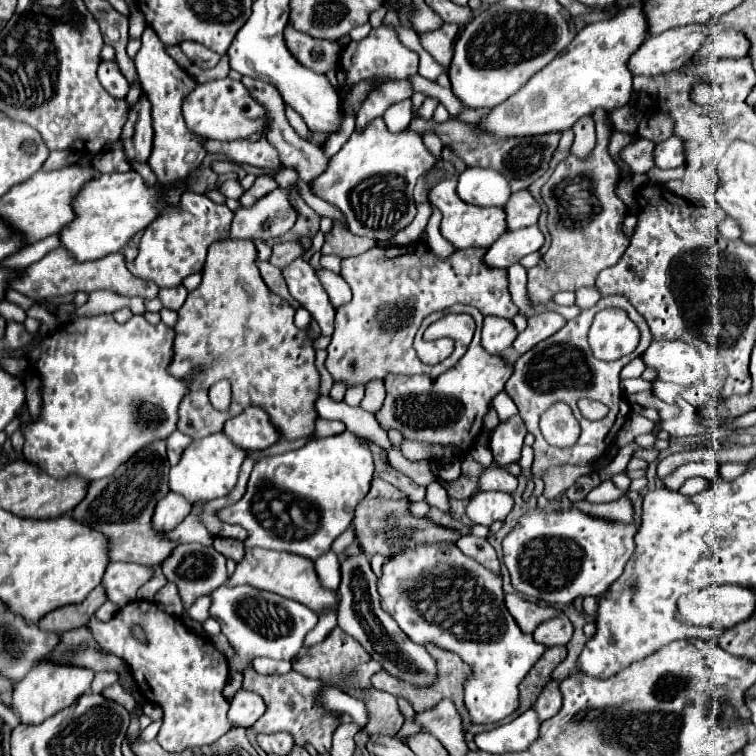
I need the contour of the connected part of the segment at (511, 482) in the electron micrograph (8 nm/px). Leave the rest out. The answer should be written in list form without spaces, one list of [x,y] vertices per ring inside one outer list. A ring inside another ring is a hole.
[[[491,466],[479,478],[479,493],[489,490],[512,493],[518,486],[517,476],[506,470]]]

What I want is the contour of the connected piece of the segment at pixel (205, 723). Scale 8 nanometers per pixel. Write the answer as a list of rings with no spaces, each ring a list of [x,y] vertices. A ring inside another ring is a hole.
[[[135,600],[121,608],[109,622],[93,618],[87,626],[93,630],[101,648],[121,656],[129,664],[143,698],[163,708],[163,726],[157,734],[157,742],[167,752],[213,744],[217,738],[235,728],[227,718],[229,702],[223,696],[229,674],[225,656],[209,640],[193,634],[181,620],[157,608],[155,602]],[[133,624],[145,628],[147,644],[133,638]]]

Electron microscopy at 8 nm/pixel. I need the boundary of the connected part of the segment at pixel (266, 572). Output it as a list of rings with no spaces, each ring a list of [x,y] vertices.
[[[261,548],[247,550],[245,558],[237,564],[237,570],[227,580],[227,586],[241,586],[241,584],[249,584],[253,588],[275,592],[279,596],[297,600],[315,612],[329,608],[329,606],[333,608],[339,600],[337,594],[333,594],[331,590],[325,590],[319,584],[313,562],[309,558],[301,558],[295,554],[285,554],[285,552],[275,552],[275,550],[261,550]]]

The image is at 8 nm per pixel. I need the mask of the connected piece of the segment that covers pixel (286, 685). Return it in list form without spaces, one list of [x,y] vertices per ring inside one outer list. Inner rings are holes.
[[[253,668],[247,670],[245,680],[243,680],[243,688],[261,694],[267,704],[267,712],[253,724],[253,732],[255,734],[287,732],[293,736],[295,746],[305,748],[305,744],[311,744],[317,750],[317,754],[329,752],[331,734],[339,726],[339,722],[335,718],[337,716],[335,712],[327,712],[321,706],[317,706],[317,702],[315,702],[317,686],[323,686],[321,680],[305,678],[299,672],[289,672],[283,676],[261,676]]]

